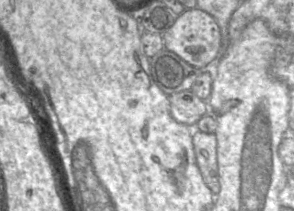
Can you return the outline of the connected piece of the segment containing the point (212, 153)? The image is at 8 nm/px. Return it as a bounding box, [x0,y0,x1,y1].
[193,129,220,195]

